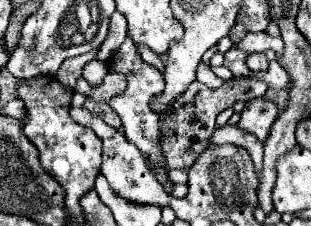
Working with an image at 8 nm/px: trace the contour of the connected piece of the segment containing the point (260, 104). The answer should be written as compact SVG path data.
M265 96L253 98L245 104L245 108L241 112L239 126L243 130L251 130L251 134L255 134L259 140L265 140L277 114L279 114L279 108L275 106L273 100L265 98Z

